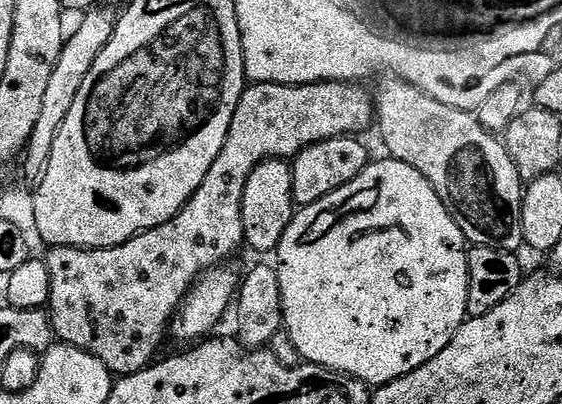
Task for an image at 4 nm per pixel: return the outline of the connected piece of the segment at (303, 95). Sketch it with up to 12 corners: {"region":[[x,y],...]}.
{"region":[[357,83],[250,84],[208,178],[115,248],[51,247],[57,339],[155,363],[244,244],[262,160],[362,134]]}

